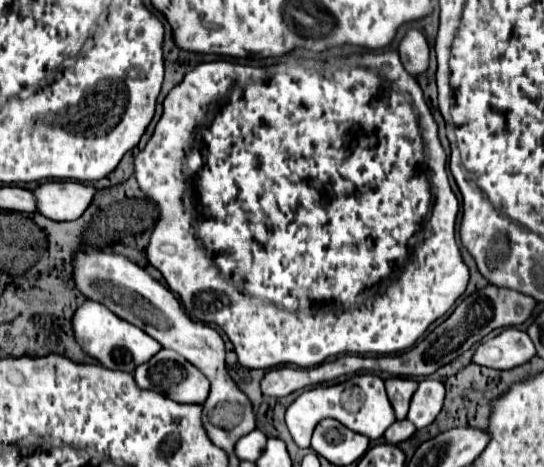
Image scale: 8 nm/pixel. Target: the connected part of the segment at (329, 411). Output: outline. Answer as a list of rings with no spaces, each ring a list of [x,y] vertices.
[[[355,375],[355,377],[347,379],[345,383],[337,383],[337,385],[331,385],[331,387],[309,389],[309,391],[301,393],[287,407],[287,413],[285,413],[289,433],[299,447],[309,447],[309,439],[311,439],[311,433],[313,433],[315,425],[321,419],[327,419],[327,417],[341,421],[351,431],[361,433],[361,435],[365,435],[373,441],[383,437],[385,429],[393,423],[393,409],[389,405],[387,393],[385,393],[383,379],[377,377],[377,375]]]

